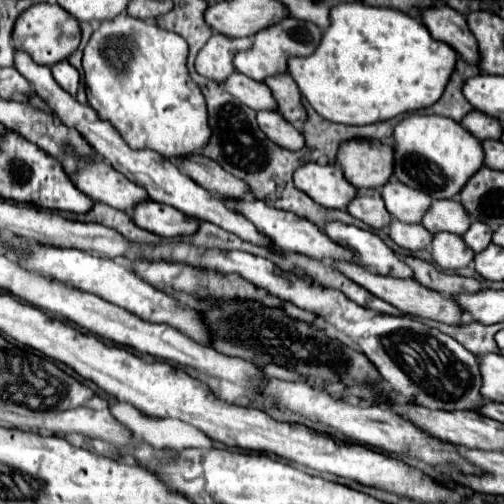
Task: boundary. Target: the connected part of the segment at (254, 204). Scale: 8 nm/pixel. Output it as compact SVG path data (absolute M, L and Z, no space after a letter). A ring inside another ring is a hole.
M222 198L222 202L236 210L238 214L246 216L246 220L250 220L258 232L262 232L266 238L270 238L278 248L282 250L288 250L288 252L300 252L300 254L306 254L310 258L316 258L316 260L352 260L350 252L346 252L342 246L338 246L336 242L332 242L318 226L314 226L310 220L294 214L294 212L286 212L286 210L278 210L278 208L272 208L268 206L266 202L262 200L248 200L248 198L242 198L242 200L228 200L228 198Z

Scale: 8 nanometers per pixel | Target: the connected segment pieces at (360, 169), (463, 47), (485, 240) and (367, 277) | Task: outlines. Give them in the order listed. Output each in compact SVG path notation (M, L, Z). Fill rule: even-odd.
M358 138L346 140L340 144L336 162L342 166L346 180L356 188L380 188L382 184L386 184L390 180L392 166L394 166L390 146L382 144L380 140L358 140Z
M434 6L426 8L426 12L416 12L416 16L424 22L430 36L438 42L446 42L452 46L464 60L478 64L478 44L472 32L466 26L466 18L452 10L450 6Z
M472 222L470 228L462 234L464 244L474 252L482 252L490 244L490 238L492 238L492 230L482 222Z
M332 262L332 266L334 266L338 272L342 272L346 278L354 280L356 284L360 284L362 288L366 288L366 290L372 292L374 296L382 298L384 302L396 306L396 308L398 308L400 312L404 312L404 314L412 314L412 316L418 316L418 318L438 320L438 322L444 322L444 324L460 324L460 314L462 314L460 306L458 306L454 300L450 300L450 298L446 298L446 296L442 296L442 294L438 294L438 292L434 292L434 290L430 290L430 288L424 288L424 286L418 284L416 280L404 280L404 278L374 274L374 272L366 270L364 266L356 264L356 262Z

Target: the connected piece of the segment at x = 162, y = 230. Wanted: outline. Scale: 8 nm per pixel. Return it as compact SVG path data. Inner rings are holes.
M144 200L136 204L136 208L132 208L132 220L138 224L138 228L144 228L164 238L188 236L198 228L196 218L178 212L168 204L160 204L152 200Z

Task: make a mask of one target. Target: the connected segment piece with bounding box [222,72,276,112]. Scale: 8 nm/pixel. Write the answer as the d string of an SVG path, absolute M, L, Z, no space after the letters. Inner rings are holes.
M234 72L230 74L222 86L226 88L226 92L230 92L234 98L242 100L246 106L250 106L252 110L276 110L276 102L270 94L270 88L264 82L254 82L252 78Z

